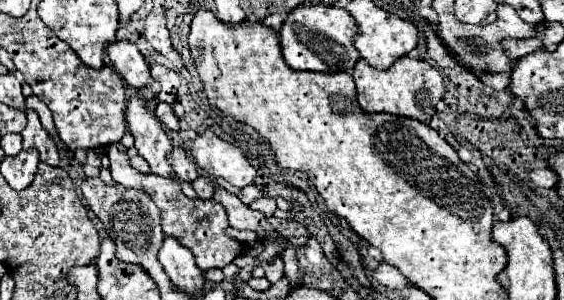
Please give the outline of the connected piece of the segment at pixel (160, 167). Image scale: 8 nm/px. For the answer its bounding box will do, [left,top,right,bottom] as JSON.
[127,88,171,176]

